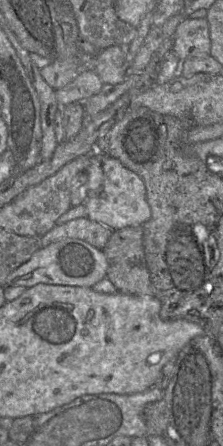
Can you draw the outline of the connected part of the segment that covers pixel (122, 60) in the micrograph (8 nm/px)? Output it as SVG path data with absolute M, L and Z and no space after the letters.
M115 45L96 56L96 73L104 84L122 83L129 74L129 45Z

